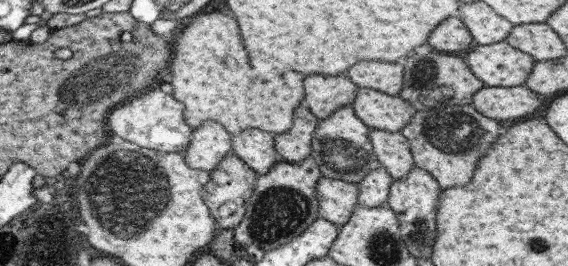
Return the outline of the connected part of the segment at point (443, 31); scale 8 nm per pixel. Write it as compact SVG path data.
M448 16L430 33L428 43L439 52L463 55L474 46L474 40L460 17Z

